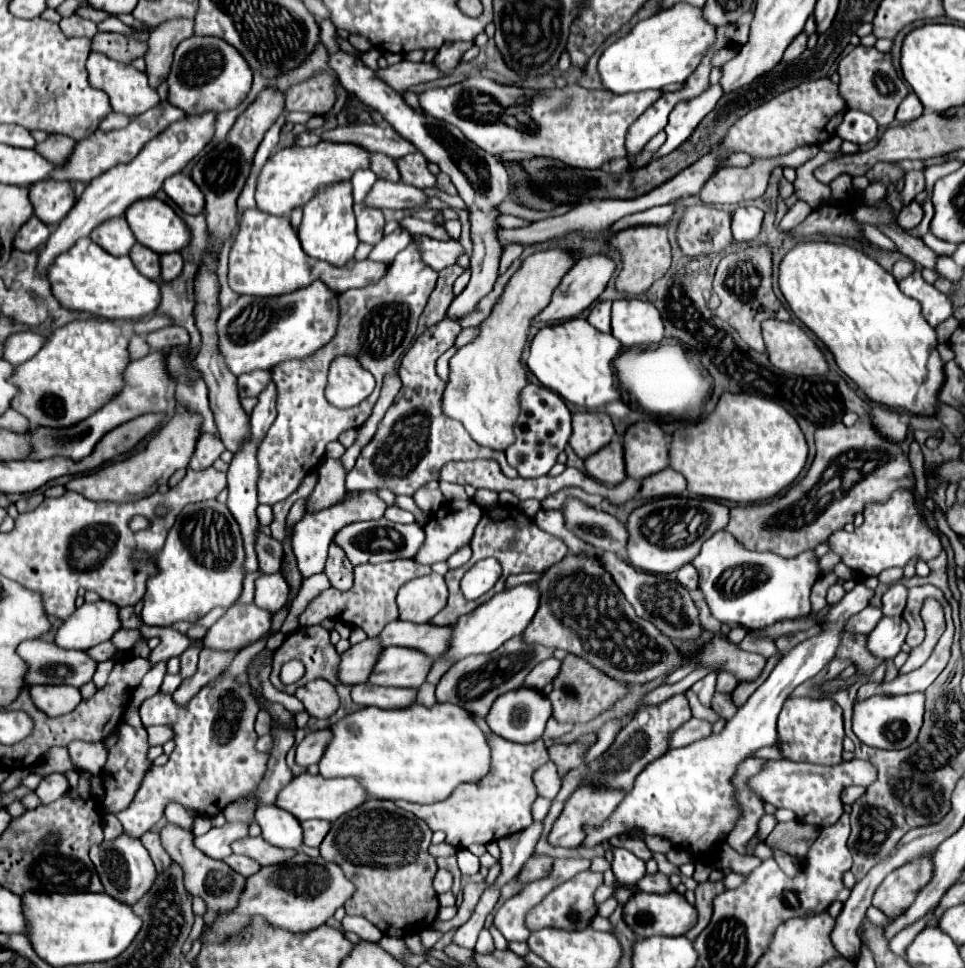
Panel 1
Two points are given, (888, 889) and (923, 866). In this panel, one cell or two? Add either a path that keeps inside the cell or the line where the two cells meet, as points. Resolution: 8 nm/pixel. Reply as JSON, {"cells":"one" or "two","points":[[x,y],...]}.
{"cells":"one","points":[[917,880]]}

